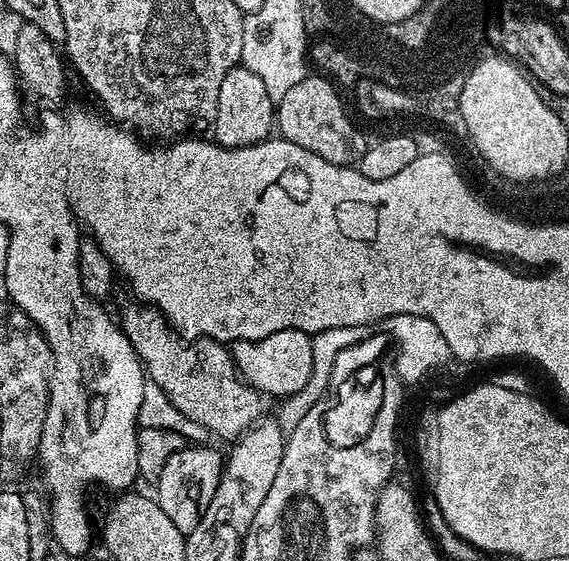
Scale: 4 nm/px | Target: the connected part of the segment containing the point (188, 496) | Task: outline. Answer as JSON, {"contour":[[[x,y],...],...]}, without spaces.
{"contour":[[[194,443],[189,447],[176,451],[165,463],[156,484],[156,500],[158,505],[176,523],[176,527],[183,535],[191,533],[200,523],[202,512],[212,503],[212,495],[216,495],[218,480],[222,478],[224,464],[223,454],[217,453],[206,443]]]}

